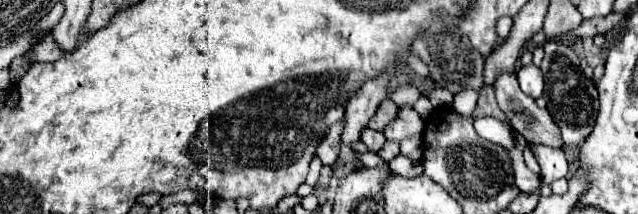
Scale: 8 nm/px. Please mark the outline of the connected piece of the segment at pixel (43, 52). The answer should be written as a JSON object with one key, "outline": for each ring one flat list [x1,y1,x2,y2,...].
{"outline":[[46,33,46,37,42,37,42,41,36,41,36,45,26,53,26,57,34,63,34,61,58,61,60,57,64,57,64,49,56,43,52,33]]}

